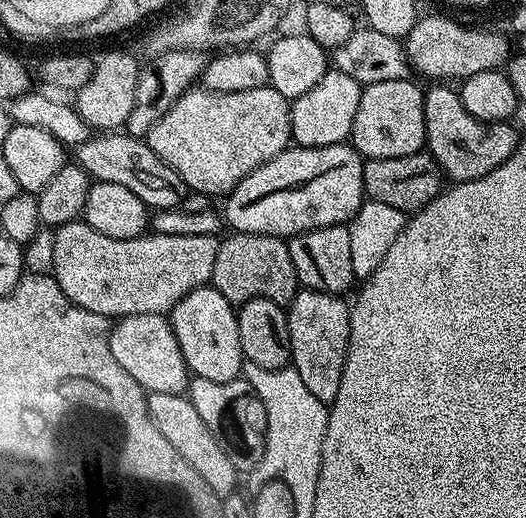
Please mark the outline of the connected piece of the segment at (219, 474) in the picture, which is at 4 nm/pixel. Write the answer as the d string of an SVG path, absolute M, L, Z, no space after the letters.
M170 392L148 394L148 411L162 436L166 436L166 440L170 440L172 447L187 460L190 468L194 468L194 472L202 476L202 480L216 493L217 498L223 500L228 495L237 493L238 471L234 468L234 464L230 464L226 452L218 448L218 440L214 440L210 428L206 428L202 416L198 416L198 411L188 397Z

